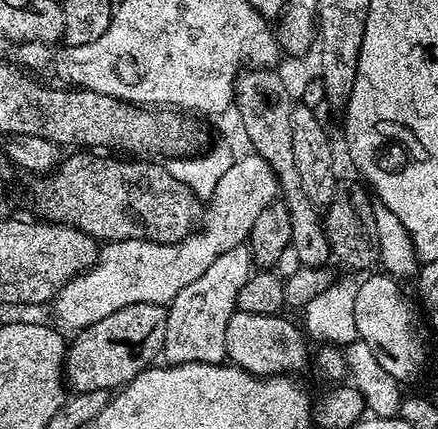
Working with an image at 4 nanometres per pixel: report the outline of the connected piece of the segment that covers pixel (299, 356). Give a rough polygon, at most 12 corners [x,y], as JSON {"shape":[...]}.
{"shape":[[235,310],[226,357],[257,377],[295,374],[308,337],[283,314]]}

